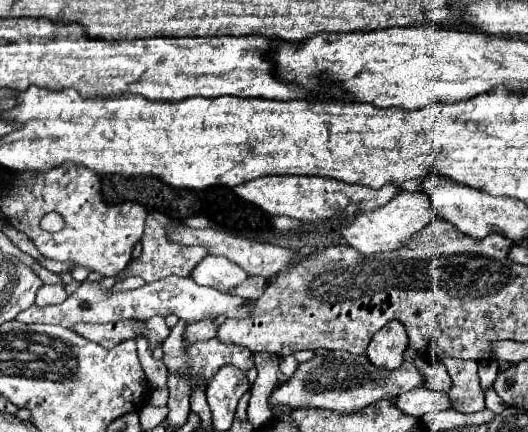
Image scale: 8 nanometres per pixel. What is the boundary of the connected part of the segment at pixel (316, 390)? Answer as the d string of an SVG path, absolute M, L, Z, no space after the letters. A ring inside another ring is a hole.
M407 347L404 363L397 371L385 371L369 363L365 355L351 355L347 351L331 351L329 355L321 357L315 355L311 361L301 363L291 379L287 379L281 387L277 387L269 403L289 405L289 407L319 407L319 409L335 409L341 413L359 411L375 401L393 399L401 393L417 389L423 385L423 377L419 369L413 365L417 353Z

